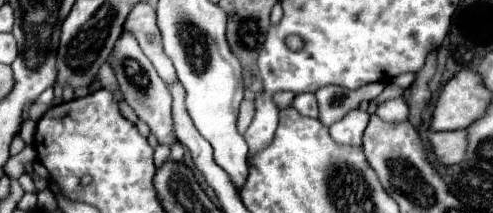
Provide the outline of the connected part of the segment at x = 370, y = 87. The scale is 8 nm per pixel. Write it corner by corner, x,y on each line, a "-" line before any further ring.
382,82
366,84
356,90
348,90
344,86
324,86
316,92
320,116
318,120
324,126
332,126
342,120
350,110
356,110
362,100
374,100
384,90

